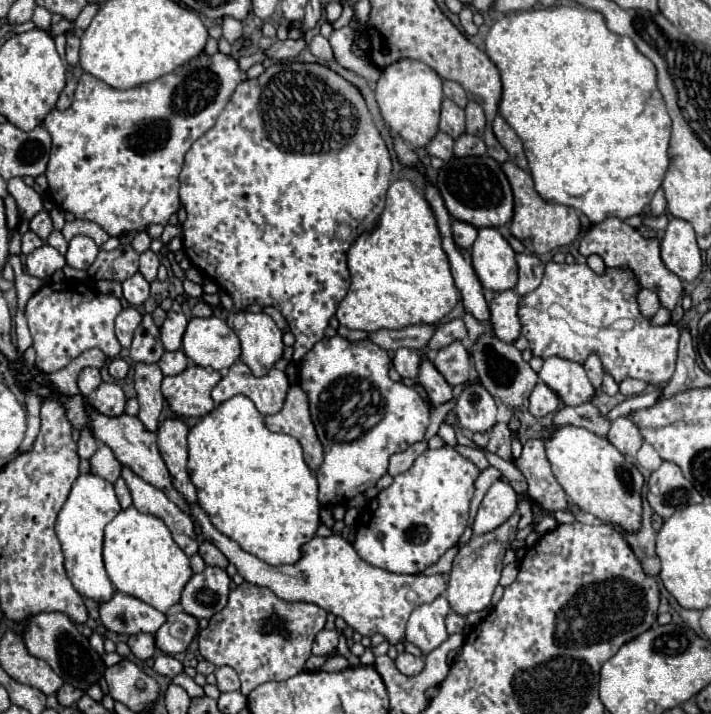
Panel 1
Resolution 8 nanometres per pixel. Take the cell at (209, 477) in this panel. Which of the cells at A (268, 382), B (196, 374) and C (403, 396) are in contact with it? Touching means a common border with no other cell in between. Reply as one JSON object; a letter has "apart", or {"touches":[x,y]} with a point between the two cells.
{"A":{"touches":[245,396]},"B":{"touches":[208,412]},"C":{"touches":[318,488]}}

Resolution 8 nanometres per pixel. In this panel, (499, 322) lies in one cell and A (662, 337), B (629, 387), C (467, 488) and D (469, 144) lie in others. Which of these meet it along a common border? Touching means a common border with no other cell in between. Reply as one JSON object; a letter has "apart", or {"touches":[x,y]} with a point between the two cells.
{"A":{"touches":[519,317]},"B":"apart","C":"apart","D":"apart"}

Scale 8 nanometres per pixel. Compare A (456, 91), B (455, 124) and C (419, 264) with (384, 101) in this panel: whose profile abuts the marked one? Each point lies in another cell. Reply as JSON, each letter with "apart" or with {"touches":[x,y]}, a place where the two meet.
{"A":{"touches":[442,88]},"B":{"touches":[440,113]},"C":"apart"}

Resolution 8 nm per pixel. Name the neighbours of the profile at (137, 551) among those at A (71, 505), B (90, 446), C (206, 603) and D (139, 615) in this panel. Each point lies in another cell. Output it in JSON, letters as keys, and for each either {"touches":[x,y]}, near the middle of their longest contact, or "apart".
{"A":{"touches":[102,551]},"B":"apart","C":{"touches":[182,589]},"D":{"touches":[141,600]}}

